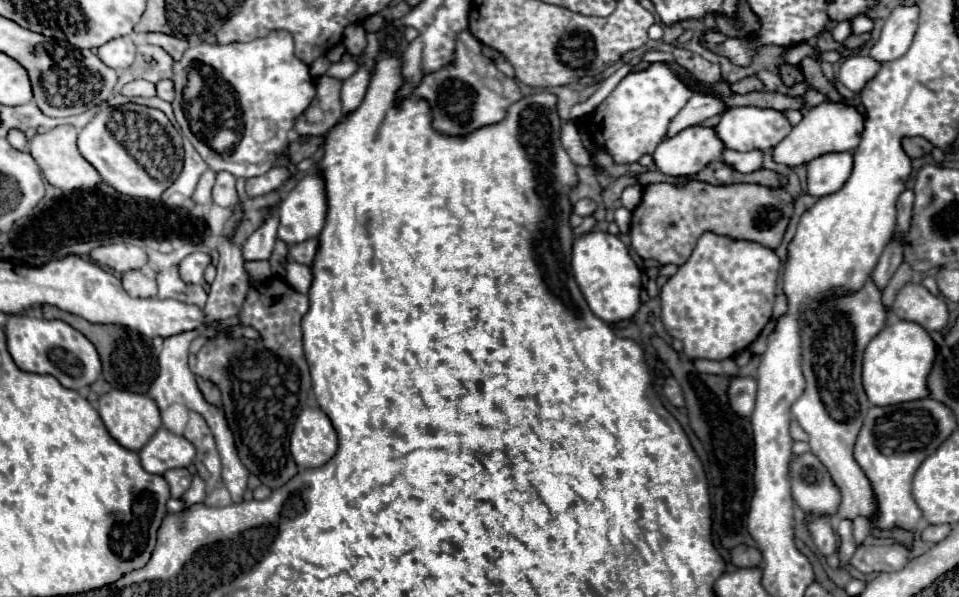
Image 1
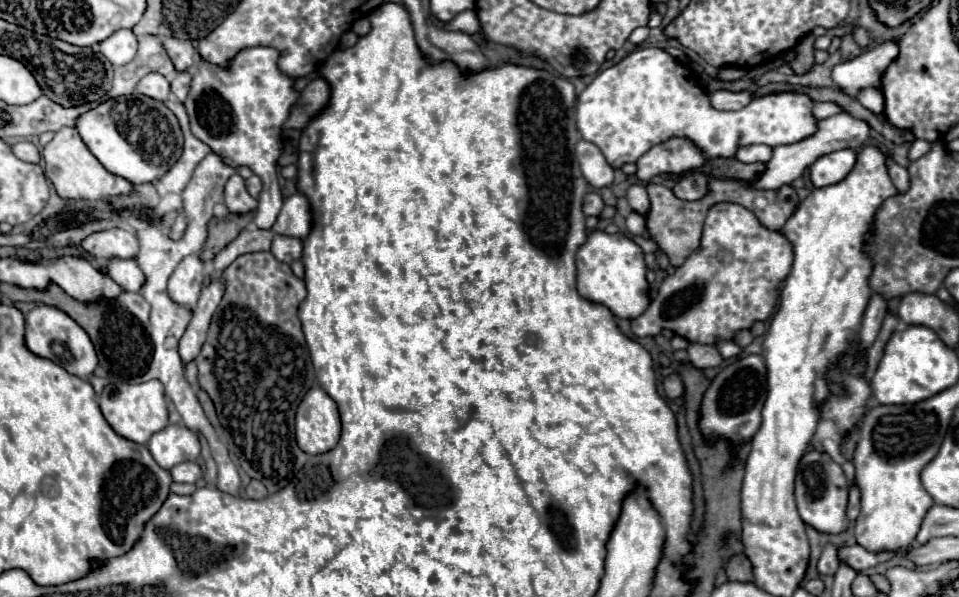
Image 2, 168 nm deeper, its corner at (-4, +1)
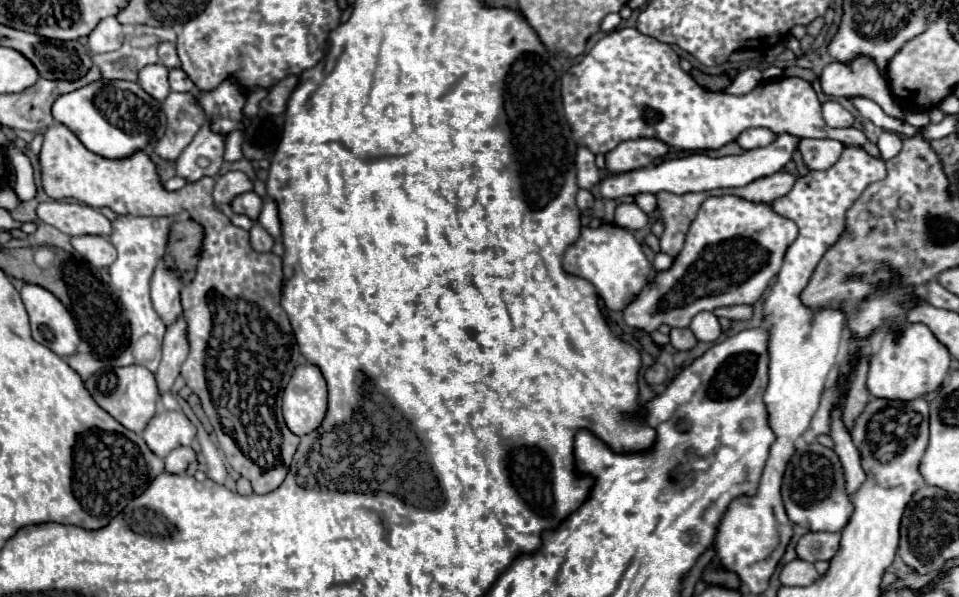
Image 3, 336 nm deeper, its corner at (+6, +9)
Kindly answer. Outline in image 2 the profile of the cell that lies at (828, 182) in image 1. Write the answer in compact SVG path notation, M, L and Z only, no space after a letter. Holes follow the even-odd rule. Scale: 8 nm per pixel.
M850 149L822 155L810 165L810 179L814 187L826 187L826 185L840 183L852 171L854 163L856 163L856 153Z

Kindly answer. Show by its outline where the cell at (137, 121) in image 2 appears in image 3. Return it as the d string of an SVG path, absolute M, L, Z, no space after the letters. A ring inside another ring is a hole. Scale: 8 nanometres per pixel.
M100 79L76 91L64 93L52 103L52 117L54 121L66 125L86 149L108 159L122 159L138 149L154 147L166 127L160 103L132 81Z

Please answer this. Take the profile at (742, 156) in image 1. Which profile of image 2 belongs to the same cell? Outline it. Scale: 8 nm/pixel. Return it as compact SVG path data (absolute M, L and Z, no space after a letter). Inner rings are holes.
M746 145L736 151L736 159L742 163L766 163L772 157L772 149L768 145Z

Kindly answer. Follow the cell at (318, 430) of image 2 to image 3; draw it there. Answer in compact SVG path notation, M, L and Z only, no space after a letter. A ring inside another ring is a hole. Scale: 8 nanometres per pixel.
M312 363L298 365L284 389L282 413L294 435L306 435L320 427L326 415L326 381L320 367Z

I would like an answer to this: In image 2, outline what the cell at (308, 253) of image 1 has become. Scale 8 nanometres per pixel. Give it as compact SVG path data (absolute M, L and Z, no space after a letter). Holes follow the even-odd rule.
M276 235L272 241L272 255L282 263L292 263L296 259L302 259L302 241L296 237L284 237Z

